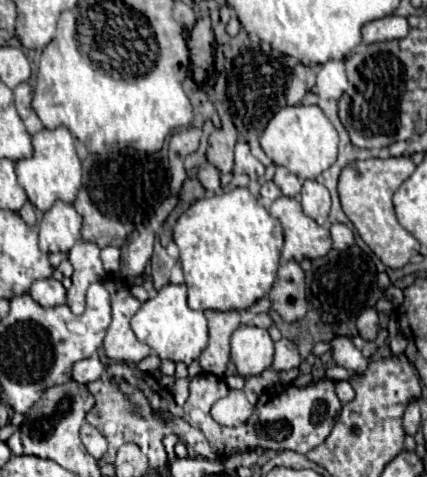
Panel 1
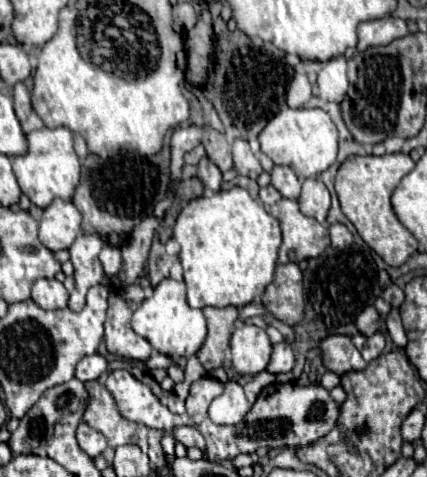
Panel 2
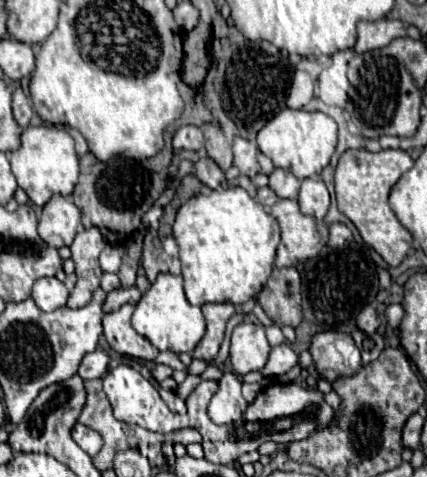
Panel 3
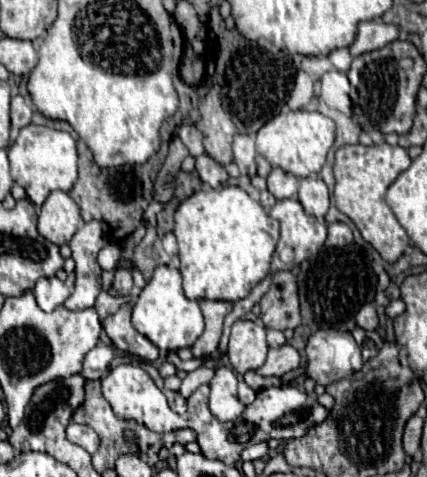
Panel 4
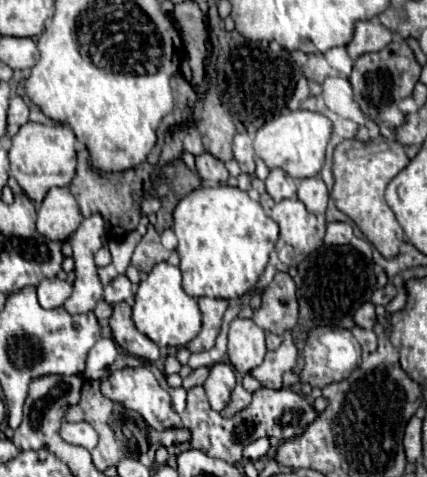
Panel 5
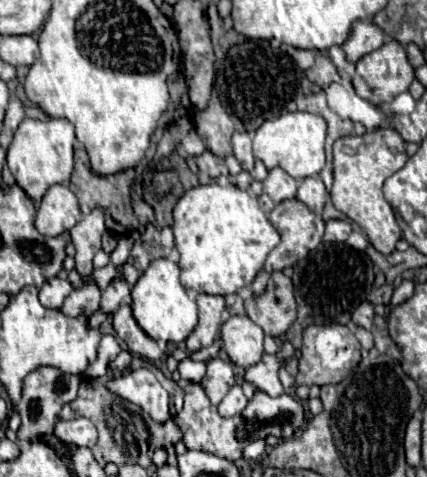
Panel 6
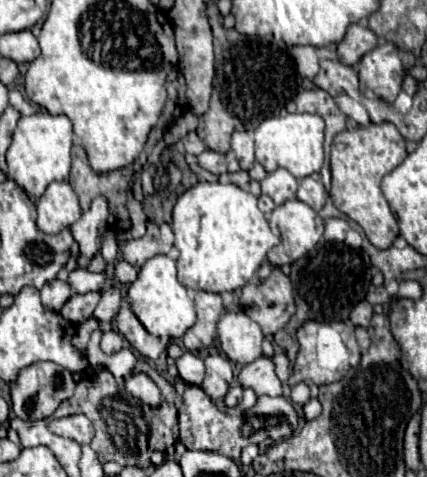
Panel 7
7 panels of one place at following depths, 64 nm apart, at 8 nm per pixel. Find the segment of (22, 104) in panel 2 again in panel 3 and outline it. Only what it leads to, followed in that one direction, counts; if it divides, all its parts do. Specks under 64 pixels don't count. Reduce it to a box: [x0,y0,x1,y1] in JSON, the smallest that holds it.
[12,88,34,130]

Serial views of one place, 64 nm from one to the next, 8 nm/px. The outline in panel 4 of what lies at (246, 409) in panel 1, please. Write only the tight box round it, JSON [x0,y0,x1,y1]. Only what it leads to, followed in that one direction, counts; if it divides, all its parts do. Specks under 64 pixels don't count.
[208,366,244,422]

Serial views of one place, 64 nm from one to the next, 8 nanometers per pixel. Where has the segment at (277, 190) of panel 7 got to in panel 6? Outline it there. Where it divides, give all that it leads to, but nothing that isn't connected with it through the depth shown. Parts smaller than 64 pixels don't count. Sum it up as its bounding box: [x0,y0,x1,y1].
[262,168,298,204]

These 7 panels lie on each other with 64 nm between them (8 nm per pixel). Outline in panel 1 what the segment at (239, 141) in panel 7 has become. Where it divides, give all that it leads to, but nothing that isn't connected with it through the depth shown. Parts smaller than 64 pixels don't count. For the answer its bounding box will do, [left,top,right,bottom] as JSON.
[234,140,264,180]

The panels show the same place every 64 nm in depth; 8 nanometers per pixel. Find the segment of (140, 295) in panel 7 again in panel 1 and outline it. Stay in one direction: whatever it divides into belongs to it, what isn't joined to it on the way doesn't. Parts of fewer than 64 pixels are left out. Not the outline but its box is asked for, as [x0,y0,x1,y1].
[132,282,208,362]

